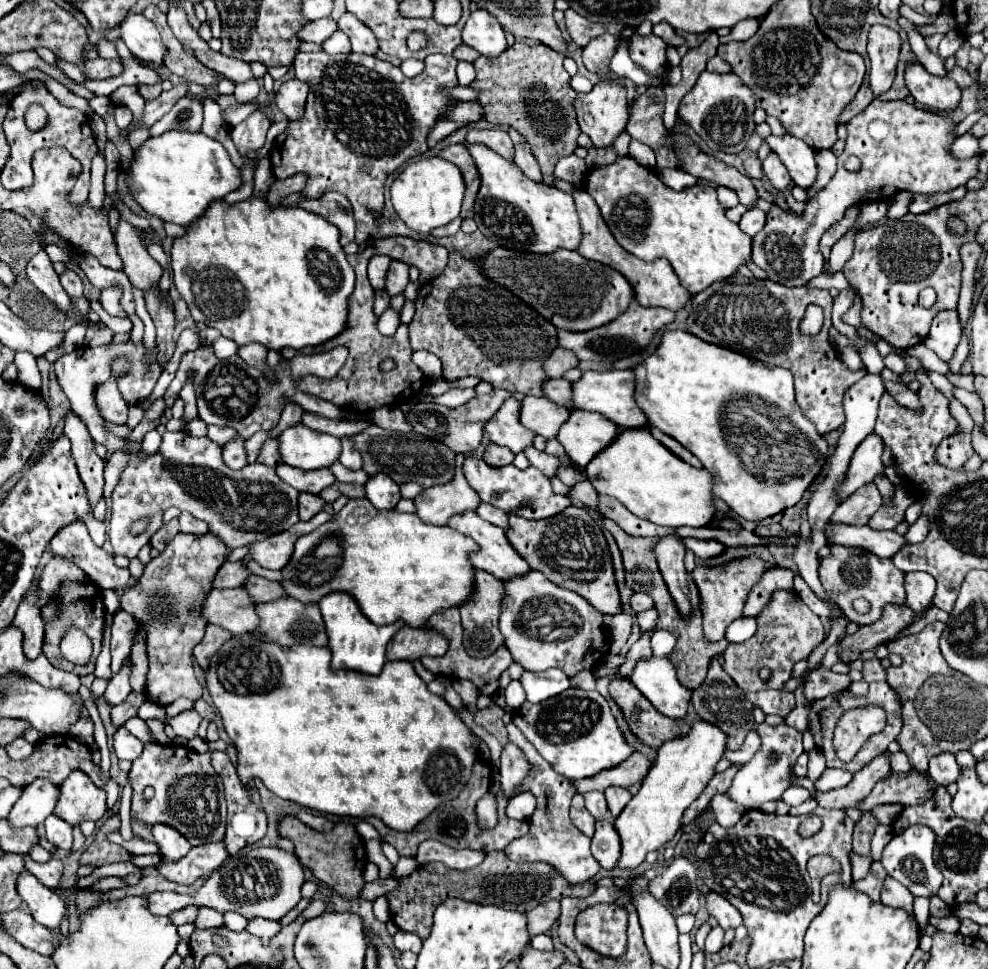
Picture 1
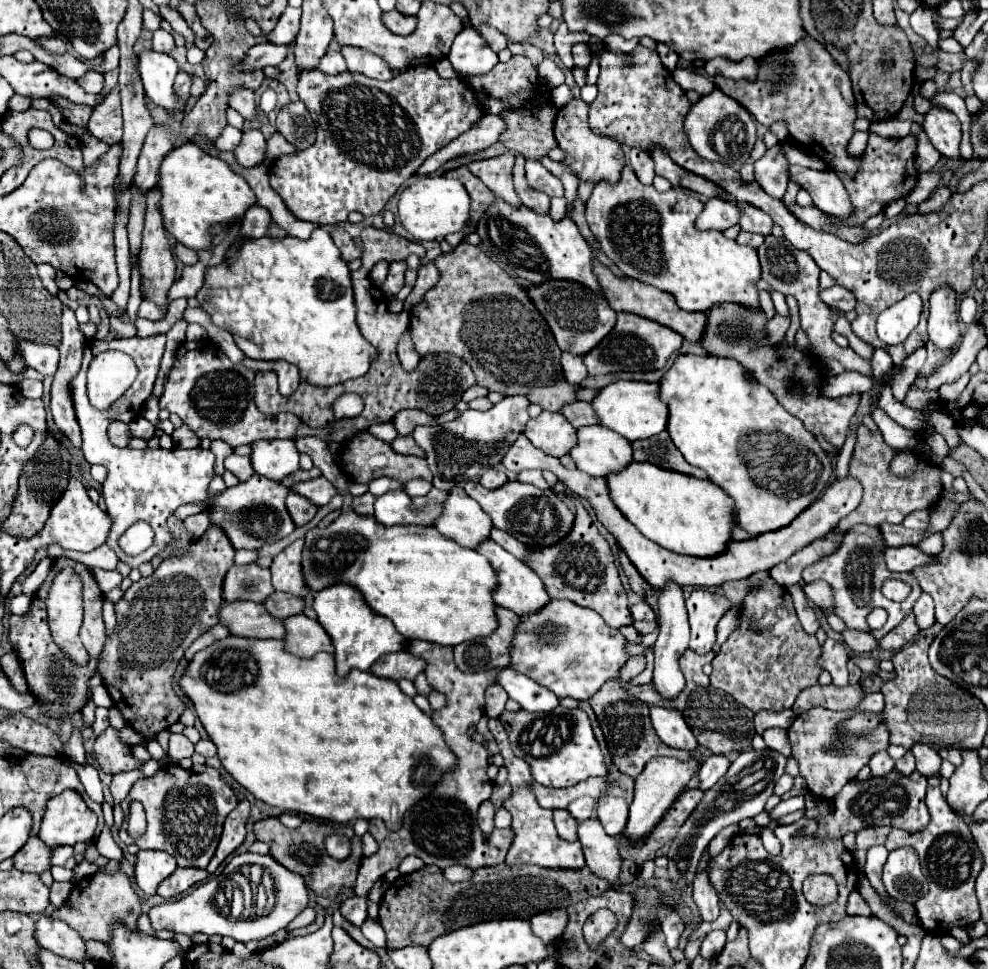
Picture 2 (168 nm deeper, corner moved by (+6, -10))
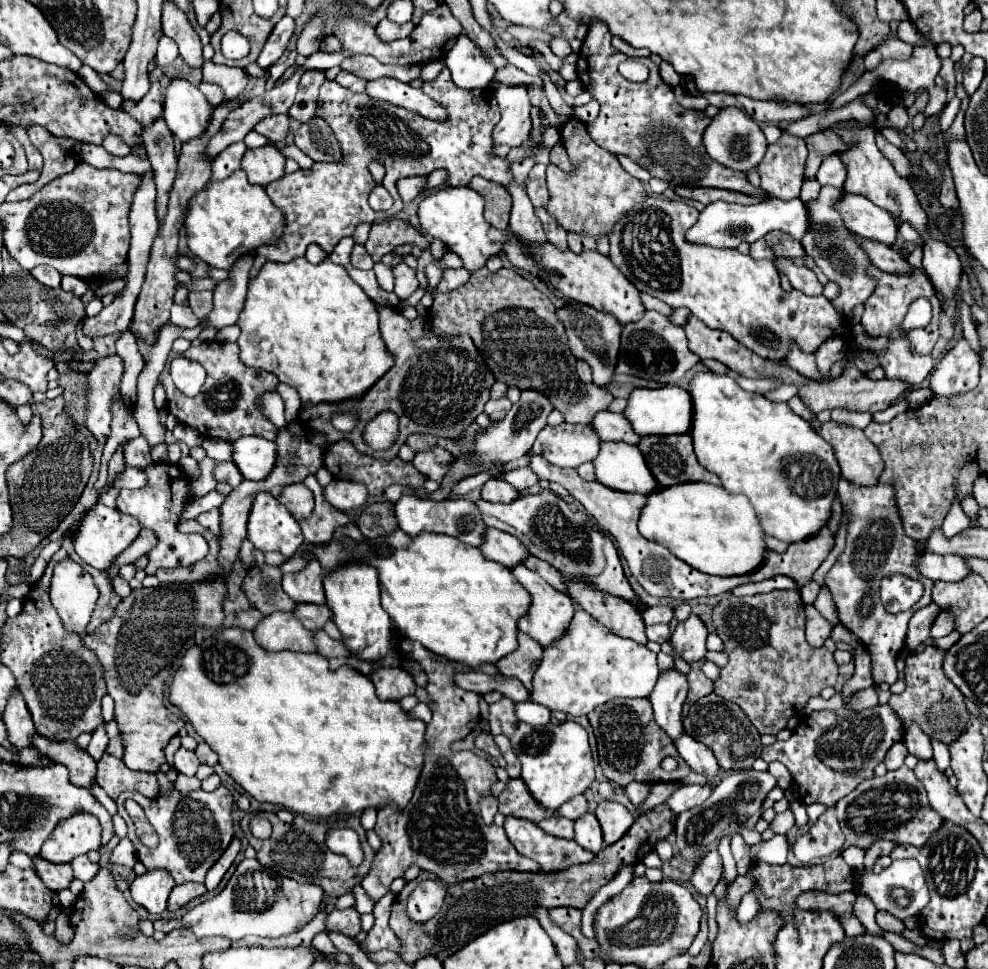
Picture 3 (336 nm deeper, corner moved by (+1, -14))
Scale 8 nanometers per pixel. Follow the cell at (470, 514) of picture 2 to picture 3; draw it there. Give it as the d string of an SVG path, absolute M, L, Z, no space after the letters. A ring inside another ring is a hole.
M493 527L487 529L485 543L479 549L487 559L493 559L507 569L525 563L525 559L531 555L529 549L517 537L503 531L495 531Z

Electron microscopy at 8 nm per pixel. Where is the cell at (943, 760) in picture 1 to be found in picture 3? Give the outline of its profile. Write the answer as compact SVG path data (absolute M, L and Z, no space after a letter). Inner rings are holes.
M911 723L909 729L905 729L903 735L903 743L909 749L911 755L915 755L917 759L931 759L933 751L931 751L931 741L929 737L921 731L921 727L917 727L917 723Z

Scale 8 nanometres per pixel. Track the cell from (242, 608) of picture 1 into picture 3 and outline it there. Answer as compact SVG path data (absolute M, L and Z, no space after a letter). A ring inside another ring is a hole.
M277 611L273 615L267 615L253 633L259 645L263 645L269 651L299 651L299 653L317 651L313 631L307 631L293 613Z

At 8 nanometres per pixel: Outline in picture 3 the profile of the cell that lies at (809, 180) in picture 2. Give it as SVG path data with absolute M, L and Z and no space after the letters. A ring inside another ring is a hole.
M845 193L835 207L853 233L877 243L885 243L889 247L895 245L897 225L893 217L867 197Z

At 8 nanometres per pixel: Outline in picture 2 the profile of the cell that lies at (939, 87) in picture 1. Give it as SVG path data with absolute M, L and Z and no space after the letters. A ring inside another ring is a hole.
M930 109L922 123L928 139L944 157L960 157L960 121L950 109Z

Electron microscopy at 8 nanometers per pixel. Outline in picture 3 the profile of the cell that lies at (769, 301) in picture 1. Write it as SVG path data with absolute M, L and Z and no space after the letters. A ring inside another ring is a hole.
M827 421L823 423L821 431L823 439L833 443L841 473L847 481L863 487L877 485L883 473L883 459L861 429Z

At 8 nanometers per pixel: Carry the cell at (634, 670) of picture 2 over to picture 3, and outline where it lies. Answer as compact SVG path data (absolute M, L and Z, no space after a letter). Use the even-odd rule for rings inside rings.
M613 699L607 701L601 707L595 707L587 715L595 739L597 739L597 753L599 753L599 765L603 767L603 773L609 781L625 787L633 781L639 783L653 783L653 781L673 781L669 773L661 769L663 757L675 757L677 759L677 781L687 777L691 773L689 765L677 755L677 749L673 741L661 731L661 727L653 719L653 709L649 699Z

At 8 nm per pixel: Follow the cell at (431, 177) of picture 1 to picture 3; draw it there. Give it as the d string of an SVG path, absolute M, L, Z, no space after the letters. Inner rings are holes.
M443 187L431 195L427 195L419 205L419 221L421 231L429 237L441 239L449 251L457 253L463 259L463 267L473 273L485 267L487 259L493 255L501 255L501 247L505 245L505 231L493 229L483 217L485 201L471 187Z

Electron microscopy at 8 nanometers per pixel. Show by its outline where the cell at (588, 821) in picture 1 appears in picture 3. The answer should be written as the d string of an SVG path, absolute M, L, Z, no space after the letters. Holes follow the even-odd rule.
M553 815L549 819L543 819L537 825L549 835L563 837L563 839L573 839L573 821L561 817L561 815Z

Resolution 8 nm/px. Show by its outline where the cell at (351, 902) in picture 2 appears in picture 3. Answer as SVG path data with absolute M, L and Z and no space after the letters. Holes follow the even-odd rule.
M333 909L327 915L327 933L343 933L347 937L355 937L361 933L359 913L355 909Z

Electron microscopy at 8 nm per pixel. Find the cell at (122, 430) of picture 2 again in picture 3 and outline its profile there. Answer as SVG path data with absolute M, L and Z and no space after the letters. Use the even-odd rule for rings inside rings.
M137 437L131 439L129 443L125 443L125 461L129 467L135 469L145 469L149 463L153 463L151 455L149 455L149 443L145 441L145 437Z

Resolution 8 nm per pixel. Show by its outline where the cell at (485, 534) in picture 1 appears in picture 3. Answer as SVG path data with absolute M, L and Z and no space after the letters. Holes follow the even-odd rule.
M525 565L511 569L511 573L531 593L531 599L533 599L529 615L521 617L521 621L519 621L519 629L523 633L527 633L531 639L535 639L543 649L553 645L559 639L559 635L565 635L565 631L569 627L569 619L573 619L573 613L575 613L573 601L569 599L569 595L553 591L553 587L549 587L549 583L545 583L545 579L541 579L535 571L529 571Z

